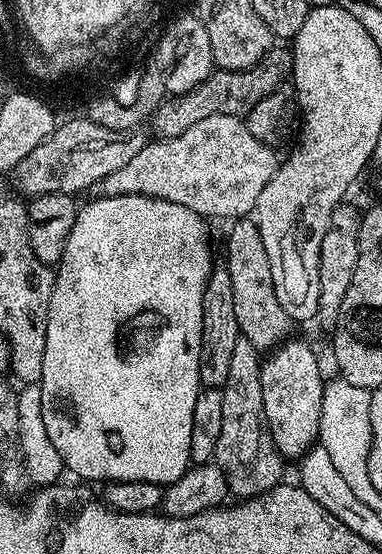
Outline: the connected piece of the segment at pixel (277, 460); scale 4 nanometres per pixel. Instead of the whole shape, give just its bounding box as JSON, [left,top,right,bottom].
[214,337,285,499]

